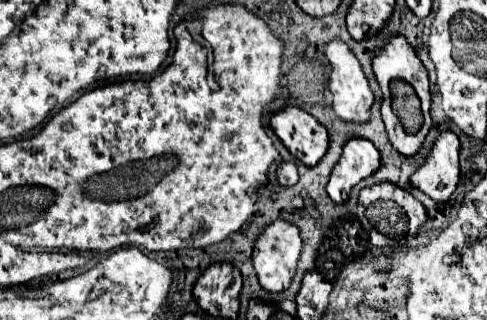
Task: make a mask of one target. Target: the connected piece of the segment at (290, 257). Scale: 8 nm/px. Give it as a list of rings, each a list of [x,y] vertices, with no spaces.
[[[277,219],[271,225],[267,225],[265,231],[259,235],[259,239],[255,241],[255,249],[253,249],[253,267],[259,277],[259,285],[269,293],[281,293],[289,289],[297,271],[301,251],[303,251],[303,241],[295,225],[283,219]]]

